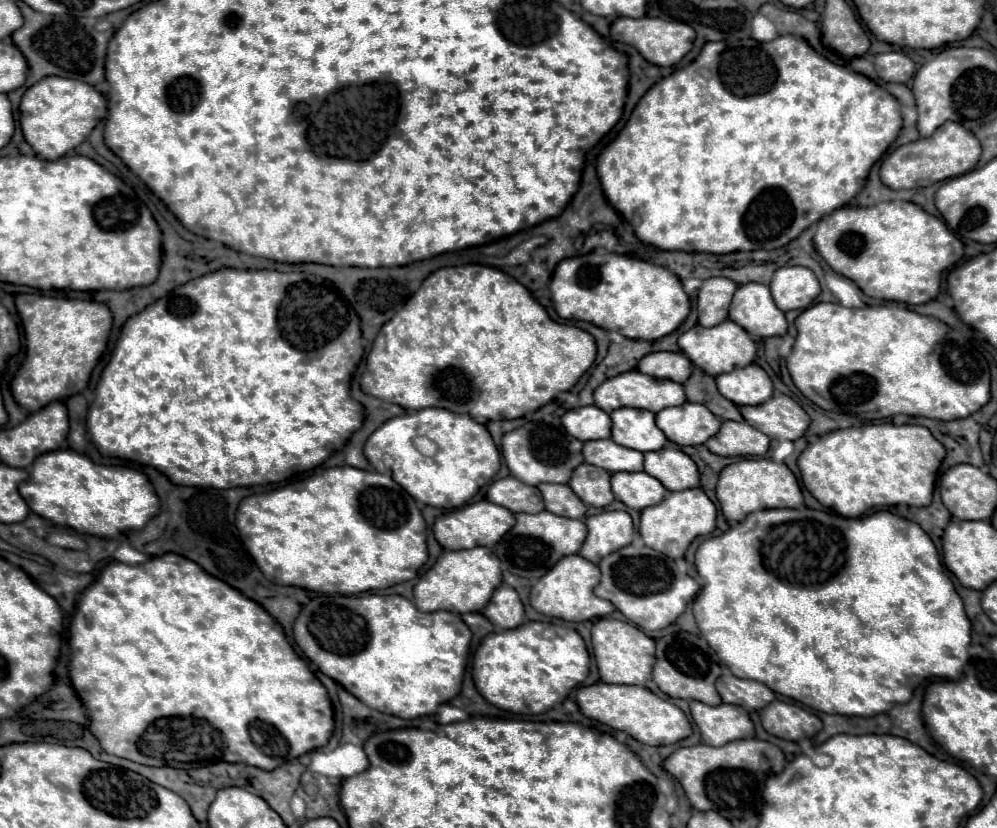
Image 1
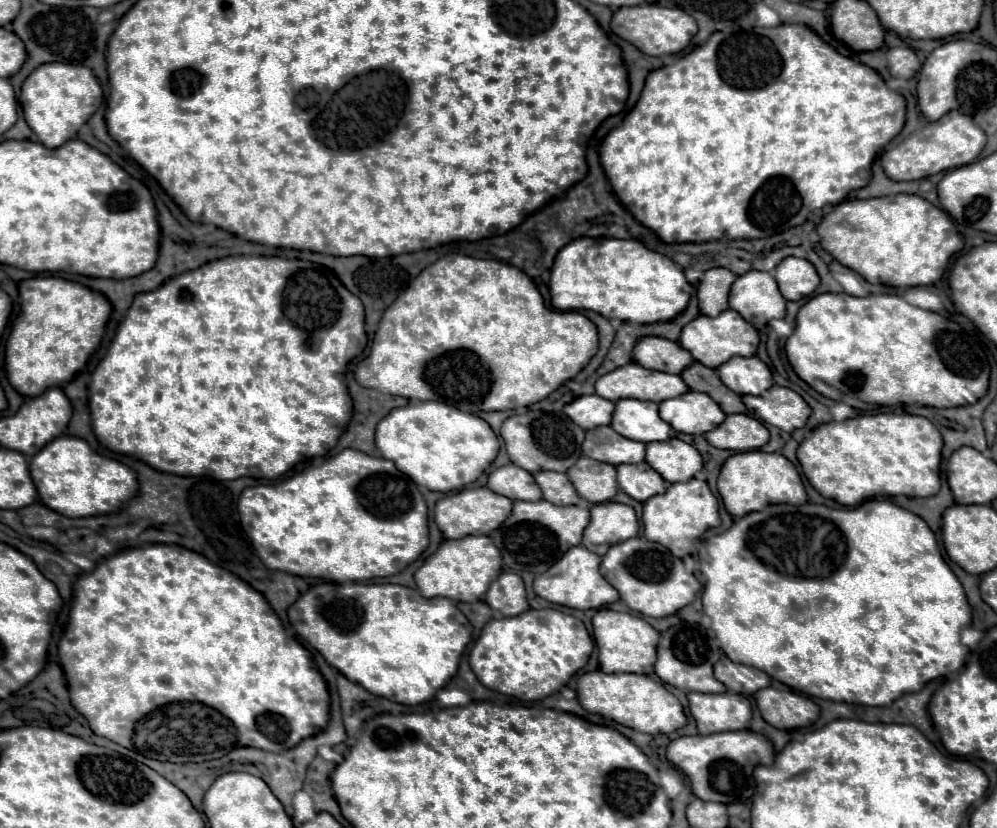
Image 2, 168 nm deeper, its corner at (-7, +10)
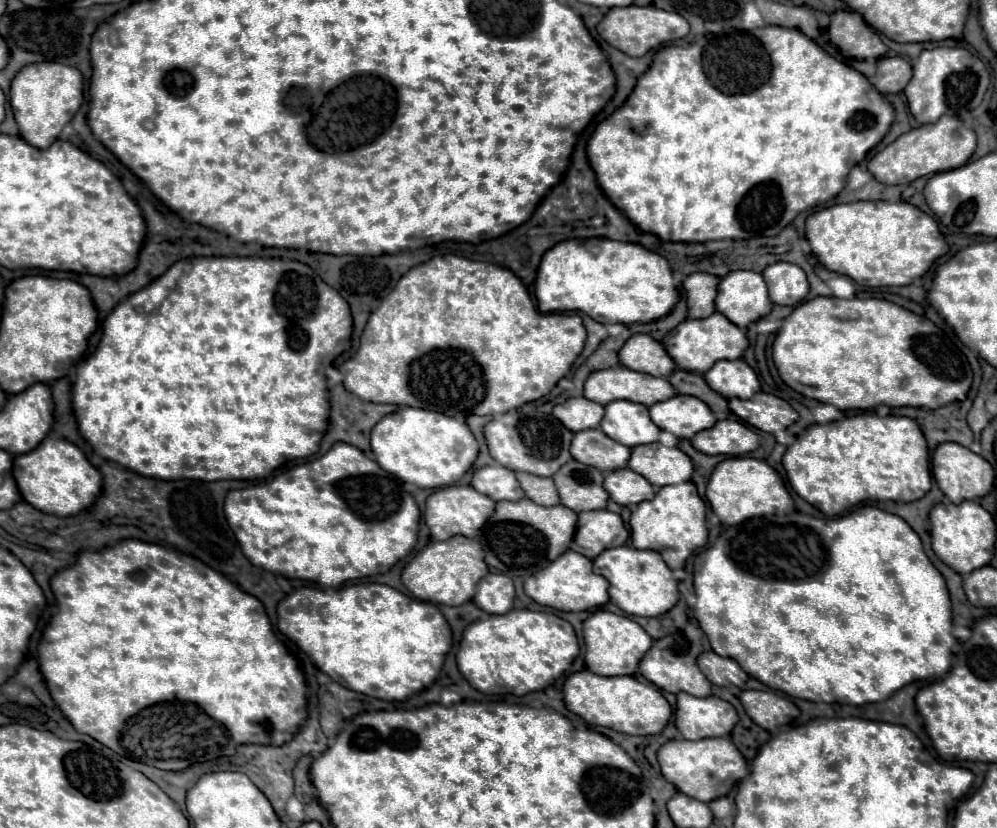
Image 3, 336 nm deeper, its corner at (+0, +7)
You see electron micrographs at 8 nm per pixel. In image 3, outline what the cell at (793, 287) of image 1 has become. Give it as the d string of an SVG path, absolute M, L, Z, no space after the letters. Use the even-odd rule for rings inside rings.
M775 263L763 271L763 277L769 287L769 297L777 305L799 305L807 293L809 283L801 267L793 263Z

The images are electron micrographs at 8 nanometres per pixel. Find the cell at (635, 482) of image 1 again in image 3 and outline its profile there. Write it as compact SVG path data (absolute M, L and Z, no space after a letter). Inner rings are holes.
M629 467L609 471L605 475L603 487L607 489L609 497L619 505L637 505L641 501L655 497L651 483L643 475L635 473Z

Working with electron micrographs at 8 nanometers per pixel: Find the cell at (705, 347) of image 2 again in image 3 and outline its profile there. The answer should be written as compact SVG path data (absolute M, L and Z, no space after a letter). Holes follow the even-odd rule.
M715 311L707 319L685 319L683 323L679 323L675 329L667 333L663 345L671 355L671 359L681 369L687 369L693 373L707 373L707 369L711 369L715 361L741 359L743 351L749 347L749 341L743 329L739 329L737 325L727 321L727 317L723 317L719 311Z

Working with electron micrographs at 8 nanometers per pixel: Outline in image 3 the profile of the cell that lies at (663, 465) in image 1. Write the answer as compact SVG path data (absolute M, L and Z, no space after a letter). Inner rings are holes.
M661 443L633 447L629 469L647 477L655 487L683 483L693 475L691 459L679 447L665 447Z

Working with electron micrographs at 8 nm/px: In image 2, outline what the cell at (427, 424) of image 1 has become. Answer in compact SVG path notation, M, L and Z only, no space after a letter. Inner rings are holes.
M416 402L394 408L376 428L376 446L382 458L392 460L402 474L436 492L454 492L472 484L500 450L496 434L482 418L444 402Z

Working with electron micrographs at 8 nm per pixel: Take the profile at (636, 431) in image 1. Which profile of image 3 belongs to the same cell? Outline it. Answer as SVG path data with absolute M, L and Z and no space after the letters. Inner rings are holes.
M611 401L605 407L601 431L627 447L655 443L661 433L661 429L651 421L649 409L633 401Z

